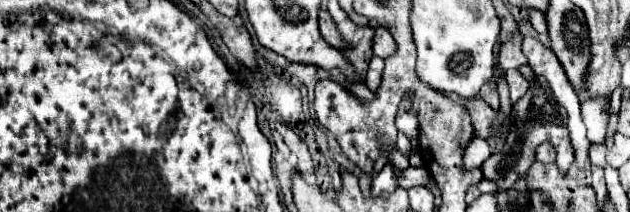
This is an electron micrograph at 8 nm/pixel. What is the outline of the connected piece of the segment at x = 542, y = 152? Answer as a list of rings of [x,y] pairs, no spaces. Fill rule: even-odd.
[[[542,143],[538,149],[536,149],[536,161],[540,163],[554,163],[556,161],[556,151],[550,143]]]

